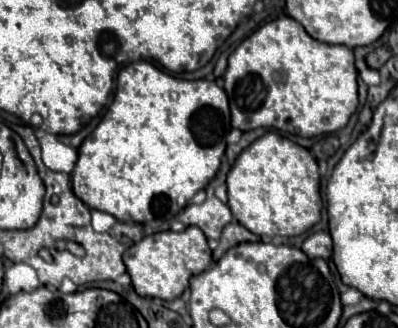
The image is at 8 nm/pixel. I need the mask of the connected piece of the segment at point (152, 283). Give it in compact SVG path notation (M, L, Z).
M187 226L183 232L165 230L145 236L123 254L123 262L133 280L133 288L139 296L175 300L189 286L191 276L201 274L209 267L211 248L207 244L205 234L199 228Z

